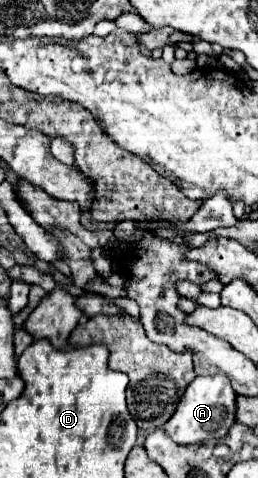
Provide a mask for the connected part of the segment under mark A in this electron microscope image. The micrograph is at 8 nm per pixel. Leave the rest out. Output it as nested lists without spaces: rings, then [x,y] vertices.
[[[208,375],[196,377],[186,387],[174,415],[164,425],[164,429],[176,443],[190,445],[222,439],[234,423],[236,423],[236,391],[232,389],[230,379],[226,375]]]

